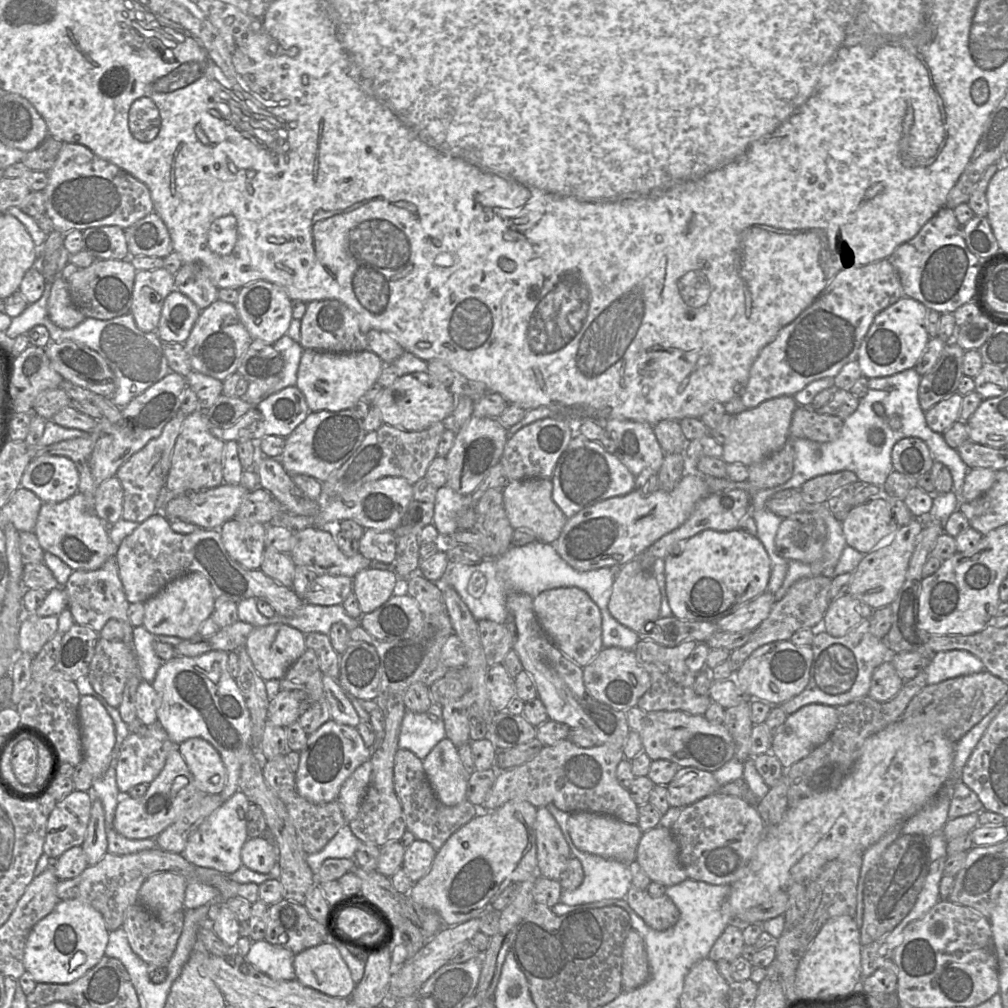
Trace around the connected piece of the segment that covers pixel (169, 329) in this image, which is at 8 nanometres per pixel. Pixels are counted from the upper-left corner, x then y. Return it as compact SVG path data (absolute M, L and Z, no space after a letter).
M173 290L162 306L156 333L162 342L184 343L197 321L201 310L185 294Z

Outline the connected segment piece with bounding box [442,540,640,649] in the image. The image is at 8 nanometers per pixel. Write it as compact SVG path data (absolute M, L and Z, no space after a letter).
M535 540L523 546L511 546L501 556L484 558L476 565L450 564L442 583L459 594L477 621L485 619L497 623L505 622L506 598L510 593L523 592L534 598L548 589L578 587L590 596L601 611L603 647L634 649L640 640L638 633L617 621L608 610L614 578L612 567L577 570L557 553L553 544Z

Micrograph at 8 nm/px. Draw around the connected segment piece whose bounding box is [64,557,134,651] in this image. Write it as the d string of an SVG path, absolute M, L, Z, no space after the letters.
M114 557L109 558L97 570L73 571L64 585L64 589L68 598L68 609L75 623L90 627L99 633L109 619L116 619L123 626L122 641L134 651L133 626L127 615L130 603L126 599Z

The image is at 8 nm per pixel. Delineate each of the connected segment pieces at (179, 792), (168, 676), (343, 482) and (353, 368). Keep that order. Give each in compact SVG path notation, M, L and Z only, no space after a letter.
M174 747L169 752L159 775L149 783L144 796L120 799L115 811L114 828L119 834L129 839L155 839L203 795L196 786L179 749Z
M210 651L197 657L177 656L163 662L151 685L159 698L157 722L174 744L178 745L192 737L200 737L218 750L226 768L226 784L220 795L224 801L228 800L239 790L241 757L251 747L252 741L250 713L235 679L228 672L228 652Z
M443 421L421 431L405 431L388 424L366 433L363 441L342 467L334 471L323 483L325 497L334 498L358 489L367 482L383 477L402 477L411 485L423 478L432 460L437 456L437 447L446 430Z
M304 349L295 386L304 394L310 412L339 412L350 409L363 397L377 382L384 365L382 359L371 351L330 352Z

